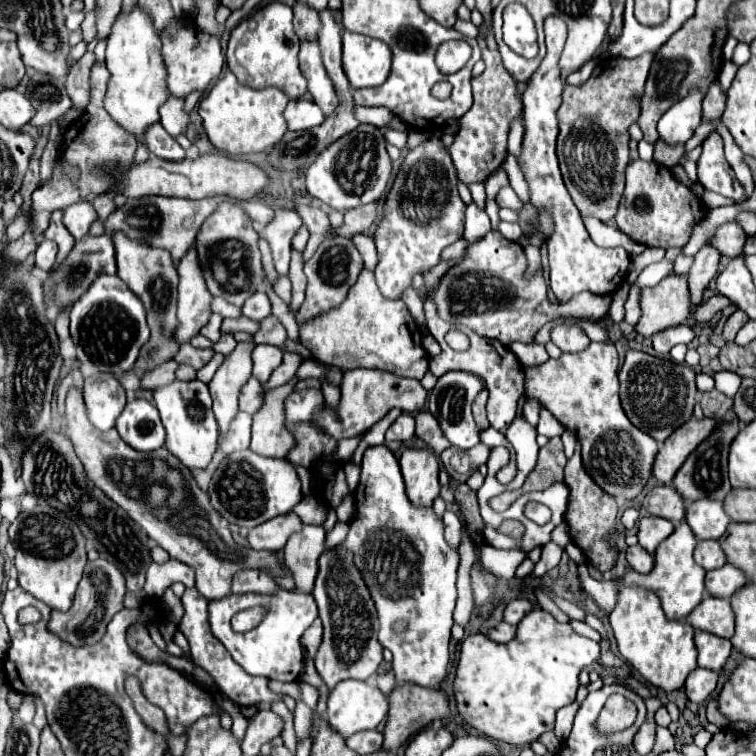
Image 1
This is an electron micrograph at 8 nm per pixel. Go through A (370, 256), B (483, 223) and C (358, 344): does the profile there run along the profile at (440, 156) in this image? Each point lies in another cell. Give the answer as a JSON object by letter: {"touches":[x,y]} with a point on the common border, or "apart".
{"A":{"touches":[376,250]},"B":{"touches":[464,221]},"C":{"touches":[380,290]}}

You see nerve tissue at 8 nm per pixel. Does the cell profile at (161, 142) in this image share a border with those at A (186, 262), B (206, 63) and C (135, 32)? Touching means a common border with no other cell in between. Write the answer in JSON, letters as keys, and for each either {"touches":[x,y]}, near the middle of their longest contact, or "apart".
{"A":"apart","B":"apart","C":{"touches":[147,127]}}

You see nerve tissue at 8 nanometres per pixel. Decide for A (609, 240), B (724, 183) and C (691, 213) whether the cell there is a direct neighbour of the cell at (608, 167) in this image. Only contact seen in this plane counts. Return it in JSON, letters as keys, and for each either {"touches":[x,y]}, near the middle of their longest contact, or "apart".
{"A":{"touches":[598,219]},"B":"apart","C":{"touches":[622,192]}}

